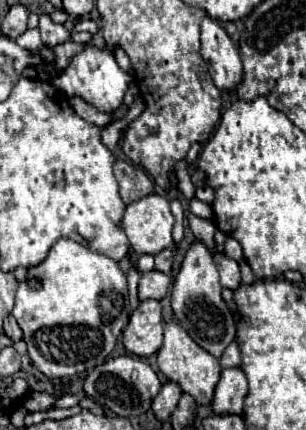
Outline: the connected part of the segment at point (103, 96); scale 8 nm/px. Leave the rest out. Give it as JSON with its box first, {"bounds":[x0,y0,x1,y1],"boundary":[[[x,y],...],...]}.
{"bounds":[53,44,133,114],"boundary":[[[89,44],[81,54],[73,56],[67,70],[59,78],[53,80],[53,86],[67,96],[83,98],[87,104],[95,106],[103,114],[111,114],[123,106],[123,96],[125,96],[125,90],[131,80],[133,80],[133,76],[119,68],[113,54],[109,54],[107,50],[97,50],[95,46]]]}

